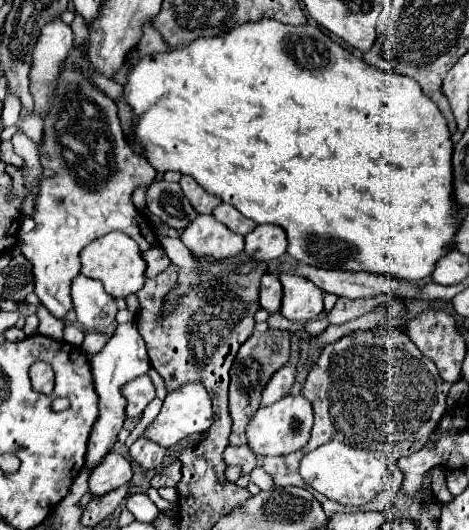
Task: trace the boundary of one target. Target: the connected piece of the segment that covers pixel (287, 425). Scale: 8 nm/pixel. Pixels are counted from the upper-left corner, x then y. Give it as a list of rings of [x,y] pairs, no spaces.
[[[285,396],[283,400],[263,406],[255,412],[255,416],[247,424],[247,446],[257,456],[283,456],[301,450],[309,438],[313,428],[313,406],[299,396]]]

